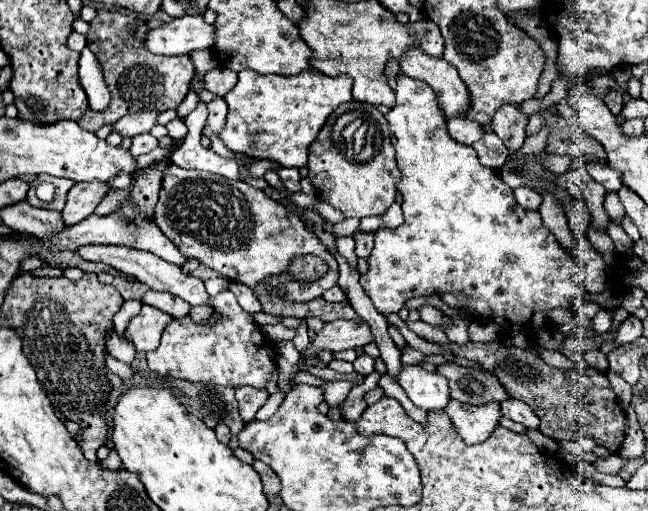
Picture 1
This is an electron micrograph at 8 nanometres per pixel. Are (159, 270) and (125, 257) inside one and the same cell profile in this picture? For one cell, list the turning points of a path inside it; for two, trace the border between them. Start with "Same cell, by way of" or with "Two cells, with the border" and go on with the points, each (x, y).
Same cell, by way of (153, 264)

